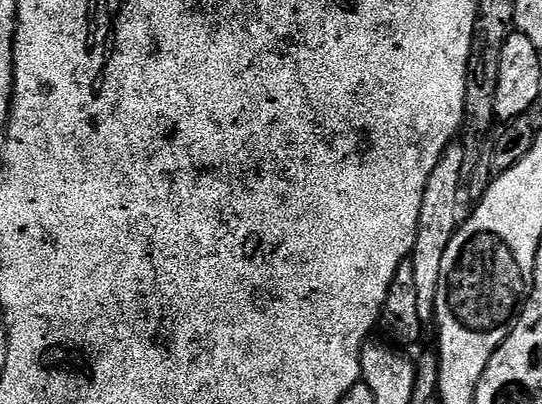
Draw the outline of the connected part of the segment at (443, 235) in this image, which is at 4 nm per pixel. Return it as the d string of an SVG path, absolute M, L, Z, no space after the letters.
M461 142L449 143L446 152L440 157L436 169L432 169L432 177L428 177L428 185L424 185L424 201L420 205L420 221L416 229L416 241L414 250L408 260L412 265L412 274L416 280L416 306L420 309L420 317L423 324L434 323L434 302L436 293L440 289L440 265L444 262L444 253L448 249L448 241L457 233L460 226L460 214L458 215L458 194L464 191L464 175L462 170L466 167L466 151L460 145Z

